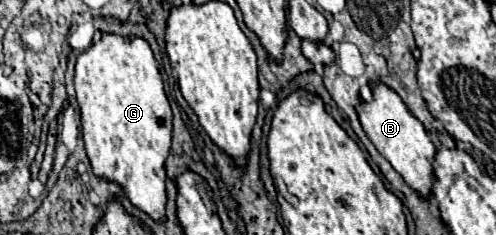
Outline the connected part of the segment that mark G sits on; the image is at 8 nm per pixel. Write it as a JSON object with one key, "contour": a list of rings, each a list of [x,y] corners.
{"contour":[[[104,33],[100,41],[78,55],[74,87],[82,115],[86,155],[94,173],[122,185],[128,199],[152,219],[164,219],[164,161],[172,141],[172,111],[150,45],[142,37]]]}

